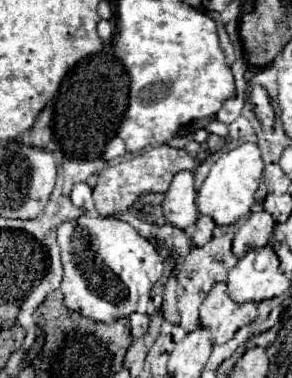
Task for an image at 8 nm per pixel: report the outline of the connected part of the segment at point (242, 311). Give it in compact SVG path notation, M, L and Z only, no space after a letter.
M215 283L201 305L201 325L213 331L217 345L229 341L243 325L249 325L257 317L257 303L235 303L227 295L227 283Z

